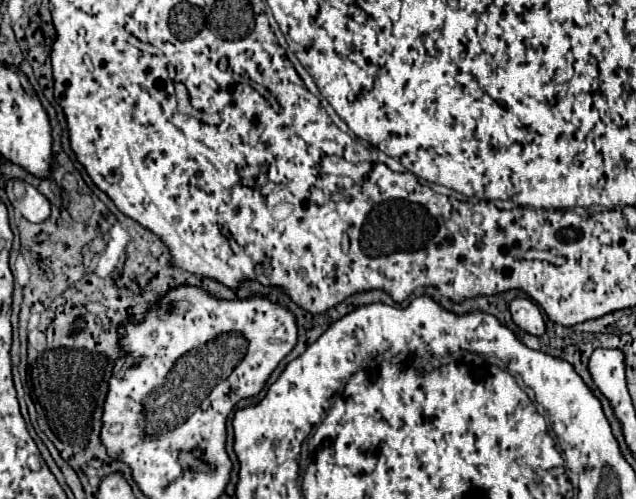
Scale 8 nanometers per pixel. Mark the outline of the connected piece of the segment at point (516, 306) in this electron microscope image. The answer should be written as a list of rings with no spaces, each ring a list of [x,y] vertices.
[[[517,297],[511,301],[509,307],[511,307],[511,315],[513,315],[515,325],[519,325],[523,331],[527,331],[531,335],[543,335],[543,331],[545,331],[543,315],[531,299]]]

